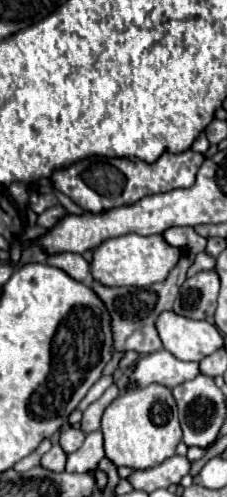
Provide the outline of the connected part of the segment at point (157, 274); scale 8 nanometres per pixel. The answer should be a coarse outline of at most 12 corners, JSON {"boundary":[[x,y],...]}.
{"boundary":[[125,234],[93,250],[103,286],[163,282],[183,250]]}

